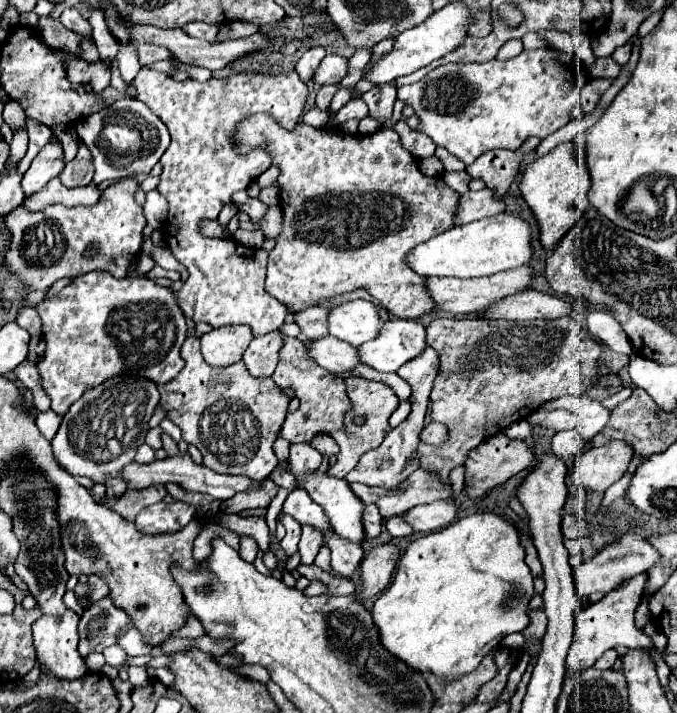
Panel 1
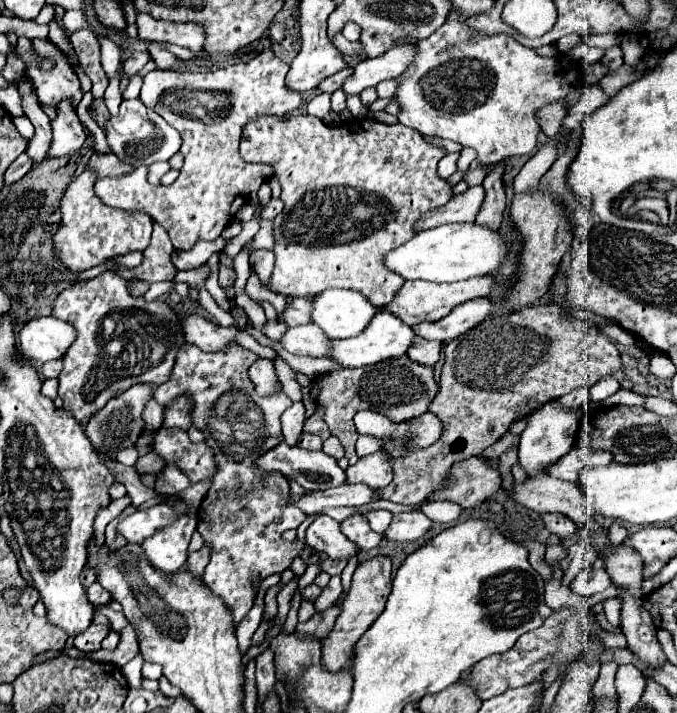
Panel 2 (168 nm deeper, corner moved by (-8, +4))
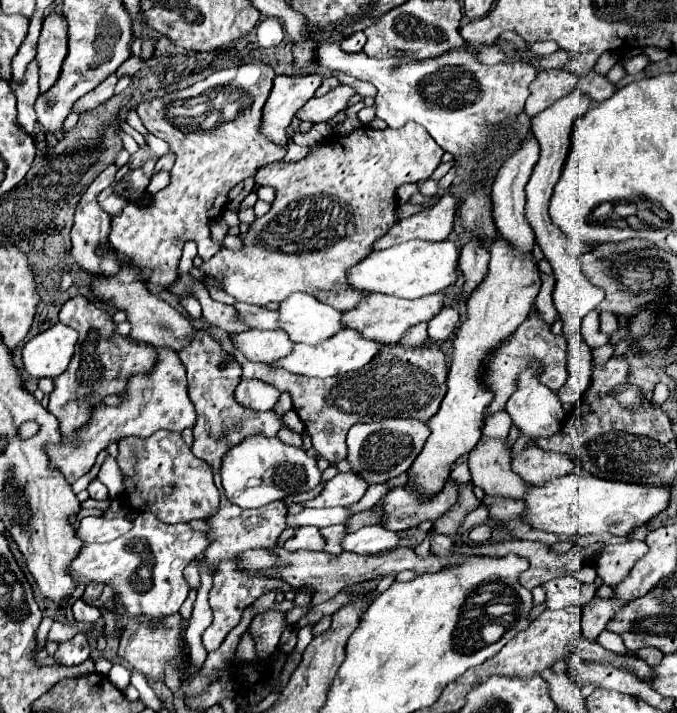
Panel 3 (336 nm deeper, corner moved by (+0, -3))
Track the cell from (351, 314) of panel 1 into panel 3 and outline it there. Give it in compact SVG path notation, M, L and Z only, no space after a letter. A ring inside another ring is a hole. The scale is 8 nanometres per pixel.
M308 294L288 296L278 312L280 330L284 330L296 344L320 344L342 330L340 312Z

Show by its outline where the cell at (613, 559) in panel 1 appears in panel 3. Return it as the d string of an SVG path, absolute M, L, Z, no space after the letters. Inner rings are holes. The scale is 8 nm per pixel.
M574 576L554 578L542 584L546 592L546 606L550 610L560 610L568 606L584 606L596 592L594 584L580 584Z

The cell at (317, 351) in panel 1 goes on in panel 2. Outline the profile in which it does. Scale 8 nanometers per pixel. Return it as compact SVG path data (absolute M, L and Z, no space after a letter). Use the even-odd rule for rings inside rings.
M314 323L302 327L290 327L282 337L282 345L286 351L294 355L310 355L310 357L326 357L326 349L330 349L330 341L326 333L318 329Z

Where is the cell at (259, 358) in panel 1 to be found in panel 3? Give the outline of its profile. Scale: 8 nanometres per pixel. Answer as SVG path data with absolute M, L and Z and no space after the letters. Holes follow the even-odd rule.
M242 380L236 388L238 404L256 412L272 410L278 396L280 392L270 384L262 384L262 380Z

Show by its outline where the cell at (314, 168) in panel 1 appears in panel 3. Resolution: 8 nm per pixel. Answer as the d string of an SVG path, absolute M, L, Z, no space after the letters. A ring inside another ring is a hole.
M414 122L392 130L374 130L362 126L348 136L336 136L330 142L316 146L310 156L294 164L274 162L258 170L256 182L260 186L276 188L276 200L266 216L256 218L248 232L240 234L242 250L234 252L222 248L212 260L204 262L200 268L214 280L220 280L226 294L234 296L238 302L266 306L270 302L282 302L292 292L306 292L324 304L344 312L354 308L366 292L352 290L346 282L346 270L358 264L372 252L372 242L384 236L396 224L396 190L408 182L420 182L432 176L442 160L444 150L432 140L426 130Z

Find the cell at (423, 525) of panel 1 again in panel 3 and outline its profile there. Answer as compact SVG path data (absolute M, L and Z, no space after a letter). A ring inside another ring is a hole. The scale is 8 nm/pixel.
M364 526L358 532L346 534L342 538L342 550L352 554L380 554L396 548L400 536L396 532L384 530L382 526Z

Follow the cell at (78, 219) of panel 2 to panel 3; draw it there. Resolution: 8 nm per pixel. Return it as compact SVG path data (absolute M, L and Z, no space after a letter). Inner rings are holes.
M108 166L104 172L98 174L98 178L88 186L88 190L84 192L78 208L76 208L76 214L74 214L74 226L72 226L72 256L74 260L78 262L78 266L90 274L116 274L120 270L120 262L114 258L114 256L98 256L96 254L96 248L100 244L110 244L108 242L108 234L110 234L110 220L112 216L100 208L98 204L98 194L110 186L114 182L114 176L116 176L116 166Z

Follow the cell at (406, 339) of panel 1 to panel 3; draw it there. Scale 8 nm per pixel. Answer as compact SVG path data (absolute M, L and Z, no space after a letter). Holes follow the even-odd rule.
M348 328L338 332L336 336L330 336L330 340L324 340L322 344L294 344L292 352L288 356L284 356L282 360L272 362L272 368L282 368L290 374L298 374L298 376L314 376L314 378L328 378L328 376L336 376L336 374L344 374L350 370L358 370L364 364L368 364L376 352L382 348L382 344L374 342L374 340L366 340L362 336L358 336L358 332L350 332Z

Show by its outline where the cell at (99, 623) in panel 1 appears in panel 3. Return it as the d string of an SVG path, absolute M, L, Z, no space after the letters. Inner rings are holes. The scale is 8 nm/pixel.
M76 634L74 638L62 642L54 654L54 660L62 666L76 666L88 660L90 656L90 646L84 634Z

